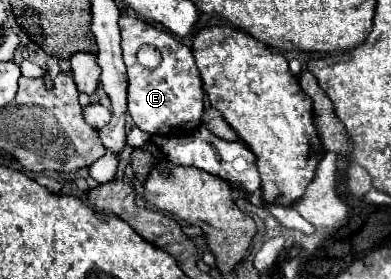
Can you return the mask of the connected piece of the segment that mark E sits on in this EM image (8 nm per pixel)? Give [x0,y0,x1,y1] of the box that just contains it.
[119,16,203,136]

